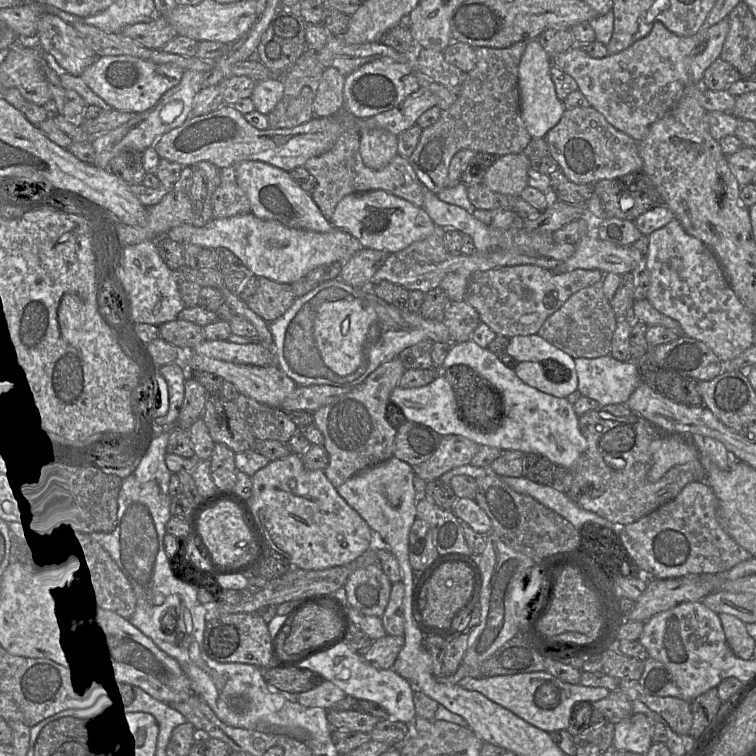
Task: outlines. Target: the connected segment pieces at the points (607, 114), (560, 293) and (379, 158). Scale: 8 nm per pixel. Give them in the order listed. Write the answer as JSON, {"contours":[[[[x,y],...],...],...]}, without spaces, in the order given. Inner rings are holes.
{"contours":[[[[728,18],[710,27],[703,27],[691,36],[676,35],[661,22],[656,22],[648,35],[619,53],[592,58],[576,44],[552,57],[551,63],[577,82],[578,90],[586,97],[590,106],[600,112],[612,126],[640,142],[651,125],[676,105],[690,83],[702,83],[705,70],[720,57],[728,32]]],[[[516,265],[516,266],[503,266],[503,267],[496,267],[494,269],[490,269],[484,272],[478,272],[469,277],[468,281],[468,288],[465,295],[464,300],[474,307],[477,312],[479,313],[481,322],[488,325],[497,335],[503,335],[508,338],[512,338],[515,336],[527,336],[532,334],[537,334],[541,326],[544,324],[546,319],[555,313],[574,293],[578,292],[579,290],[586,288],[595,284],[596,282],[600,281],[604,276],[604,273],[600,270],[585,270],[585,269],[576,269],[571,272],[566,273],[554,273],[552,270],[536,266],[536,265]],[[526,290],[530,290],[532,292],[531,298],[526,298],[524,296],[524,292]]],[[[384,129],[362,132],[359,144],[364,165],[373,170],[384,168],[398,155],[397,136]]]]}

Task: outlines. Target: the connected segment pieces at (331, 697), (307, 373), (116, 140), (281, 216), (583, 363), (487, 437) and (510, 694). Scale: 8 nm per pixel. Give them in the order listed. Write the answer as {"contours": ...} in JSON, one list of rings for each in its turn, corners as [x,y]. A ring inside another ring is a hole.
{"contours":[[[[325,679],[317,688],[307,692],[290,693],[279,690],[279,694],[291,702],[298,702],[308,707],[321,707],[327,710],[346,696],[342,689]]],[[[333,279],[320,283],[307,294],[296,298],[282,316],[269,323],[269,329],[273,337],[273,346],[275,350],[275,364],[273,365],[277,365],[278,368],[291,378],[298,386],[325,384],[353,388],[354,386],[362,383],[381,364],[396,358],[405,348],[428,339],[423,330],[412,327],[402,318],[401,310],[399,308],[379,298],[372,292],[371,289],[355,288],[339,279]]],[[[185,70],[179,84],[168,90],[154,107],[143,113],[135,113],[124,125],[91,138],[95,150],[93,165],[107,169],[110,161],[123,150],[135,149],[144,152],[145,149],[152,147],[160,136],[181,126],[191,117],[194,98],[201,89],[201,80],[201,72]]],[[[246,160],[235,166],[235,182],[246,193],[251,213],[263,220],[272,220],[289,228],[326,233],[334,229],[313,200],[311,193],[302,190],[289,172],[261,161]]],[[[610,354],[598,358],[574,359],[578,390],[601,406],[625,404],[641,383],[635,361],[621,362]]],[[[471,339],[461,343],[453,343],[447,354],[442,369],[455,364],[466,364],[482,375],[482,382],[475,378],[468,379],[468,387],[460,396],[453,392],[447,379],[441,375],[431,383],[417,388],[397,386],[390,395],[390,402],[399,406],[408,421],[426,425],[440,436],[460,435],[480,446],[490,446],[500,450],[518,450],[524,453],[537,453],[546,457],[553,464],[570,469],[587,449],[587,440],[579,429],[579,416],[574,412],[566,398],[546,394],[522,382],[515,371],[503,364],[498,356],[487,347],[480,347]]],[[[546,671],[485,678],[464,677],[458,682],[458,685],[466,690],[483,694],[491,701],[548,733],[569,728],[573,708],[576,704],[580,702],[595,702],[606,698],[610,694],[610,691],[603,687],[574,685],[563,682]]]]}

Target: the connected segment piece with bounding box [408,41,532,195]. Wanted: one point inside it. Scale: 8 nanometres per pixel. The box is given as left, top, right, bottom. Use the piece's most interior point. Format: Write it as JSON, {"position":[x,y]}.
{"position":[486,117]}

